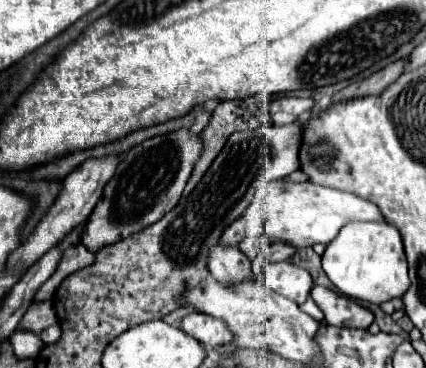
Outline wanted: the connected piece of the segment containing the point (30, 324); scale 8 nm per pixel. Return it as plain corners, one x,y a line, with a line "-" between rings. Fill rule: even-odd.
34,302
28,306
20,326
16,326
16,330
24,330
24,332
34,332
40,334
44,328
56,324
56,314
54,314
54,306
52,302

